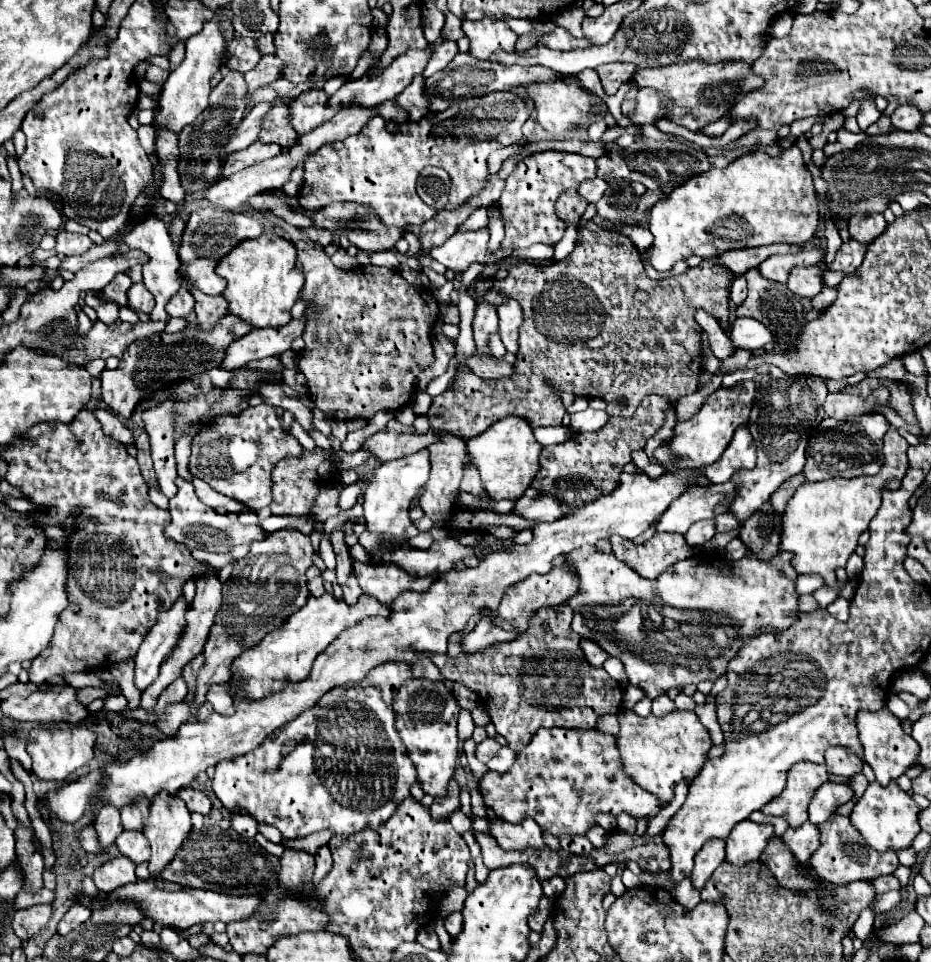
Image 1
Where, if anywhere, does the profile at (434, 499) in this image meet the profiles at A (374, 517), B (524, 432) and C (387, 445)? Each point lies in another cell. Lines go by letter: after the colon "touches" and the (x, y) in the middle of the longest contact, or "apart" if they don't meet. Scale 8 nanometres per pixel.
A: touches (428, 457)
B: touches (466, 451)
C: touches (437, 440)

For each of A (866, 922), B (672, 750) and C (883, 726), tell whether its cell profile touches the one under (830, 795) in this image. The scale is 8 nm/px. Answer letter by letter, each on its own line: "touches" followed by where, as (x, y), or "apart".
A: apart
B: apart
C: apart

